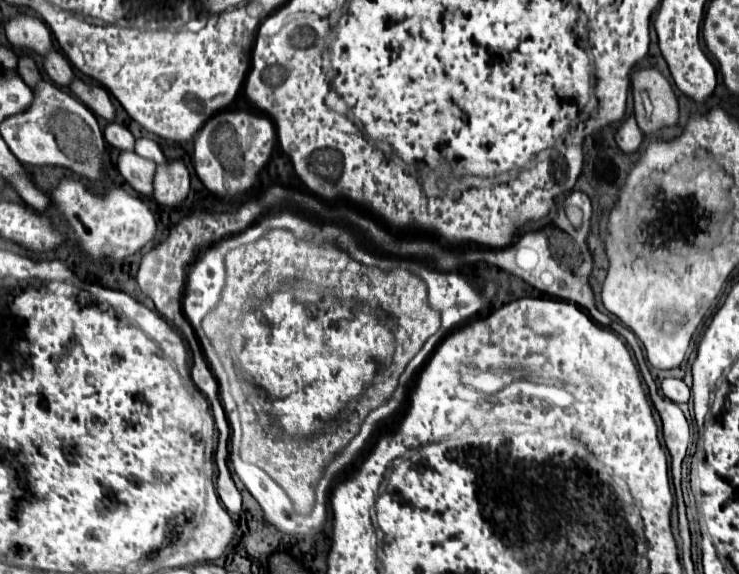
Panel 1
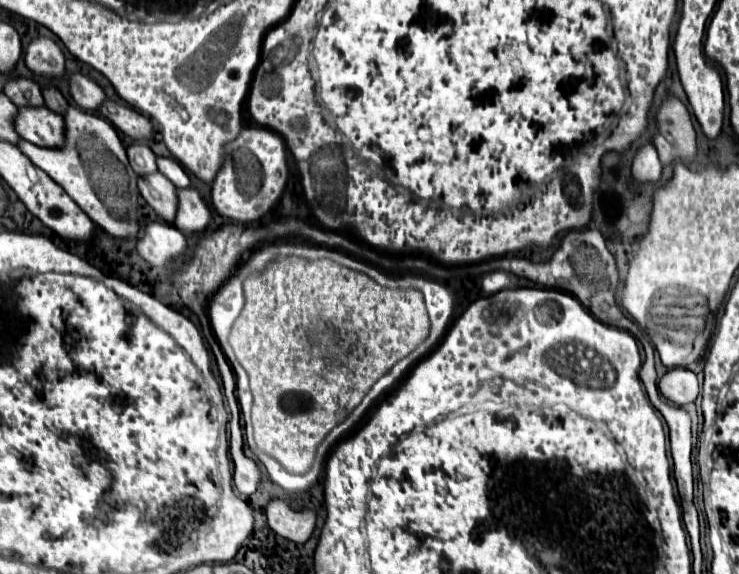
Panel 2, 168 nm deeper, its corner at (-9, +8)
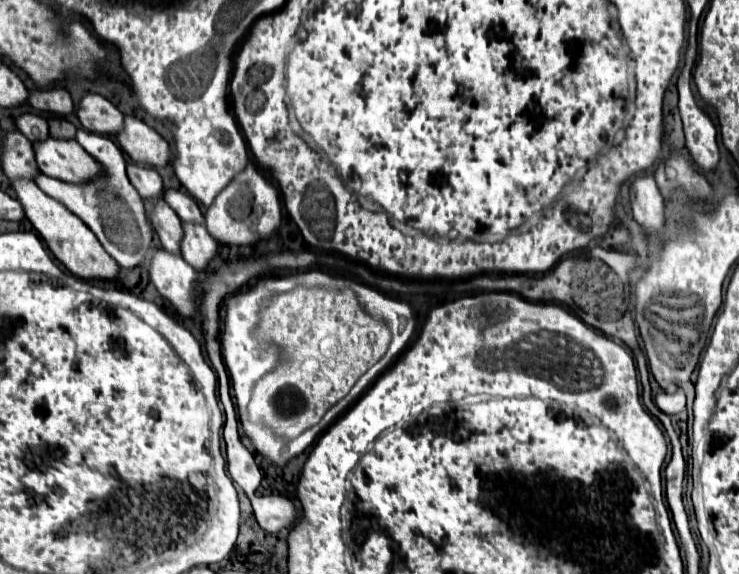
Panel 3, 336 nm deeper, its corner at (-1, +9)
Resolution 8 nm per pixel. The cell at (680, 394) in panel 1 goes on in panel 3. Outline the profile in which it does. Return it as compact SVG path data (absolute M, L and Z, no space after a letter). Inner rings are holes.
M676 390L674 394L668 392L660 392L656 396L656 406L664 412L664 414L680 414L686 408L686 396L682 390Z

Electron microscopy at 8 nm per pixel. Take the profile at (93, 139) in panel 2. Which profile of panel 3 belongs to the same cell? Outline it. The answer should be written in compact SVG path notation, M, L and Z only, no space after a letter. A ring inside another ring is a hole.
M78 130L76 140L78 140L78 144L84 146L84 150L92 158L96 158L100 164L106 166L106 174L84 186L60 182L60 180L48 178L46 174L40 174L40 176L36 176L38 188L44 194L52 196L54 200L60 200L60 204L64 204L76 216L80 216L80 220L96 234L96 238L106 248L106 252L122 268L132 270L132 268L142 266L146 260L146 254L152 248L154 228L146 216L146 208L144 208L140 194L136 192L136 188L130 184L130 180L126 176L126 160L124 160L122 150L118 150L118 146L108 136L92 134L86 130Z

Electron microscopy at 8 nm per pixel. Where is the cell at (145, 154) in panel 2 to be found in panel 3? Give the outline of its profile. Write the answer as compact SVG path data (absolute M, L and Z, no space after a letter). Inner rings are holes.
M128 164L128 178L144 200L154 200L162 196L162 190L164 190L162 178L154 168L140 166L140 164Z

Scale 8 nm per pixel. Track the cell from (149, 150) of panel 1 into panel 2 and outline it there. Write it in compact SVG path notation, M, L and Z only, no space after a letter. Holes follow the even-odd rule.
M158 157L156 163L158 163L158 169L160 169L176 187L190 187L190 179L188 179L186 171L180 167L178 161L174 161L172 157Z

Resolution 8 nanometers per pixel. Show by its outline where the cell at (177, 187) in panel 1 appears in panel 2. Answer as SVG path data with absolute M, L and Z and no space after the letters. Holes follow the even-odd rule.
M188 187L188 189L178 189L176 195L178 195L178 213L174 225L182 233L196 235L204 231L210 221L210 211L202 201L202 197L198 195L198 191L194 187Z

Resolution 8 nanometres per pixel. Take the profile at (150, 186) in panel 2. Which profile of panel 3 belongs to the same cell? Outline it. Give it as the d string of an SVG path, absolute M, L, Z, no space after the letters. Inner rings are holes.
M158 198L154 204L154 210L150 214L150 222L164 246L164 250L176 252L176 256L180 256L180 236L182 236L182 222L176 216L176 212L172 212L172 208L168 208L168 204Z

